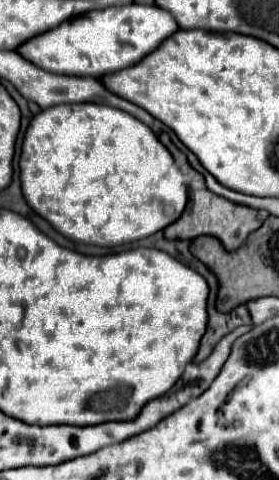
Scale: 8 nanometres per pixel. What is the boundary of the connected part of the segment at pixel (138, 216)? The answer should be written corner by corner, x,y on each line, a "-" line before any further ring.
97,103
55,105
55,107
49,107
45,111
37,113
33,117
27,133
25,133
23,153
21,153
19,165
21,165
21,189
23,189
23,195
25,195
27,203
31,205
31,209
35,213
39,213
43,219
47,219
59,233
63,233
65,237
69,237
73,241
81,241
81,243
91,243
91,245
101,245
101,247
115,247
115,245
121,245
121,243
139,241
143,237
149,237
149,235
165,229
173,221
177,221
181,217
185,205
187,205
187,183
185,183
183,173
179,171
175,159
165,149
165,145
157,139
157,135
145,123
127,115
125,111
109,107
109,105
97,105

